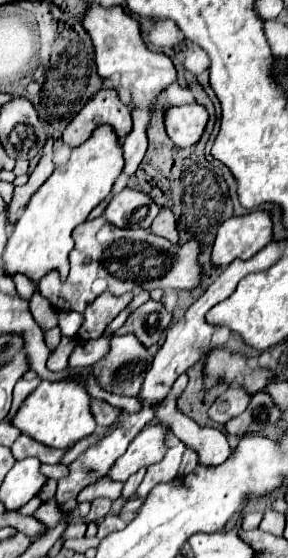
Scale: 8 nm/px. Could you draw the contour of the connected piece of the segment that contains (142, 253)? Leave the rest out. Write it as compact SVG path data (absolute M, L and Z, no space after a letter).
M97 217L93 221L81 223L73 231L75 247L69 255L69 277L61 283L59 275L51 271L39 283L39 293L51 303L55 311L77 311L83 313L85 307L95 299L93 283L103 277L107 281L107 291L123 295L137 287L141 289L193 289L201 283L201 267L197 265L199 243L195 239L185 245L173 245L163 237L157 237L145 229L117 229L107 223L107 219Z

